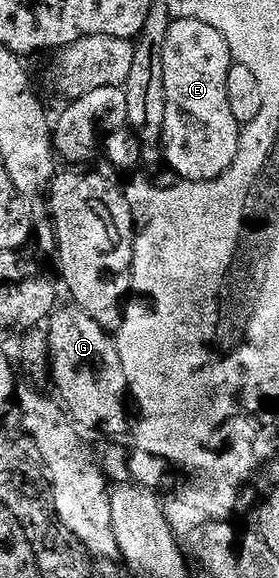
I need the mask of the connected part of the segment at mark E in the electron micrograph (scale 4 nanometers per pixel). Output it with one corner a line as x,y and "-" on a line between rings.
181,16
169,19
166,39
162,45
162,86
166,90
166,114
162,114
162,134
160,135
160,147
162,149
162,160
166,165
176,171
175,175
181,180
213,180
234,162
234,154
238,154
238,142
240,141
241,124
236,121
234,114
230,110
230,101
226,98
226,74
233,63
230,54
230,46
226,46
226,38
214,26
206,22
198,22
198,18
182,18

